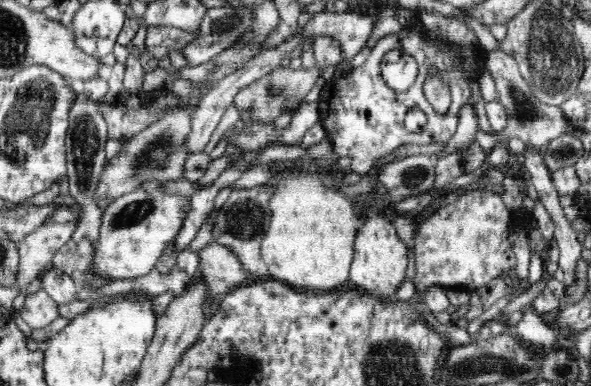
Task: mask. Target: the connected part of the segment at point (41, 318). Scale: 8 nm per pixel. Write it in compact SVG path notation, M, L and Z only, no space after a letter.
M43 289L27 294L19 314L31 329L41 329L59 317L58 303Z

